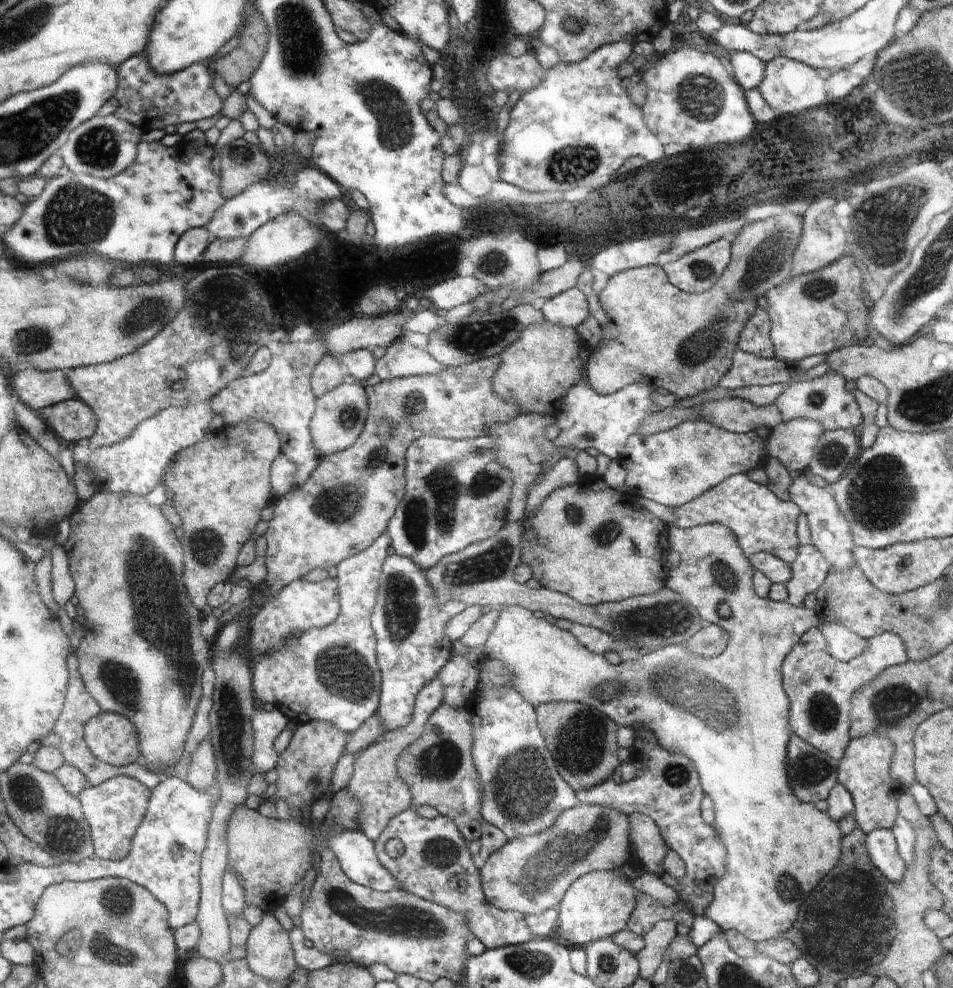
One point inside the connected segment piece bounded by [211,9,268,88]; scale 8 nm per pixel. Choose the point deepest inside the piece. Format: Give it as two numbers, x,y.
236,67

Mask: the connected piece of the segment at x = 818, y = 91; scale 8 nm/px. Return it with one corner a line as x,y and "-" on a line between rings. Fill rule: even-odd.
776,57
765,63
762,82
757,87
770,105
780,116
794,116
810,108
818,108
824,102
824,77
814,68
788,57

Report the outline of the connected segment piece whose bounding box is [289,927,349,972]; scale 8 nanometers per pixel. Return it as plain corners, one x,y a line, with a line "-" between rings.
294,927
289,932
289,938
291,940
294,958
300,968
309,968
310,971
316,972
332,964
332,960
336,960
336,958
344,961
349,960
346,952
336,952
334,956
330,956
330,954
322,954
322,952
316,950
314,947
308,948
304,944
305,936
301,927

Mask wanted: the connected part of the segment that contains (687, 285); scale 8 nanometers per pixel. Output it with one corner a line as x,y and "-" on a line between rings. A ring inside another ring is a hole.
718,240
702,246
698,252
690,252
676,262
668,262
666,276
686,292
708,292
714,288
722,270
730,262
730,242

